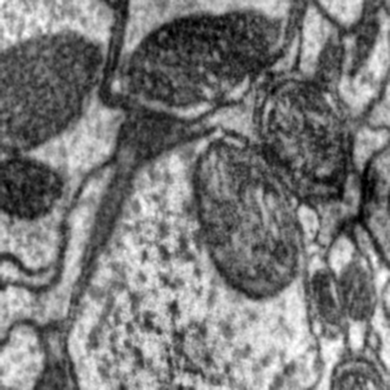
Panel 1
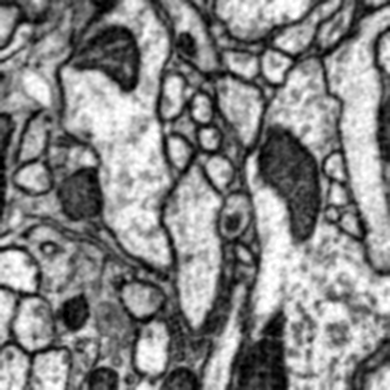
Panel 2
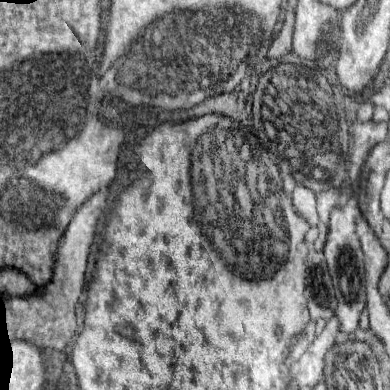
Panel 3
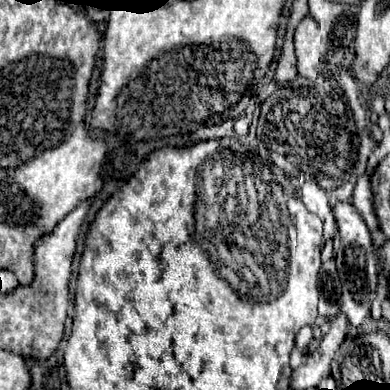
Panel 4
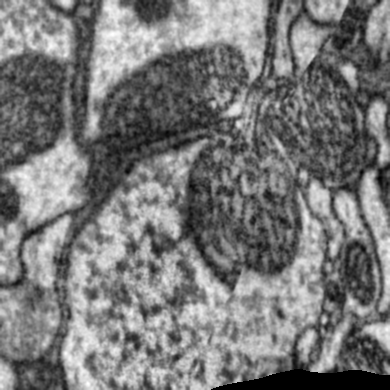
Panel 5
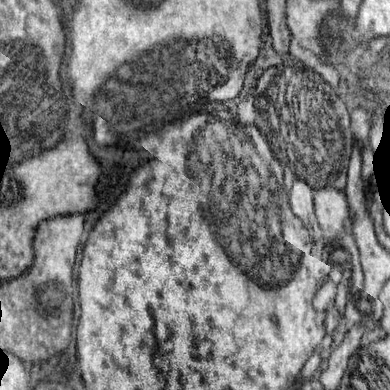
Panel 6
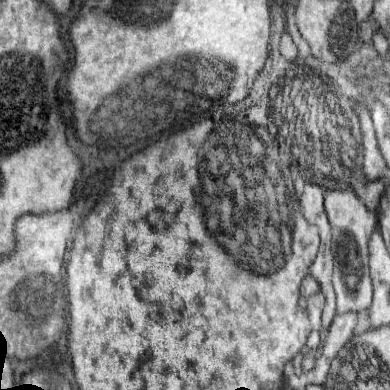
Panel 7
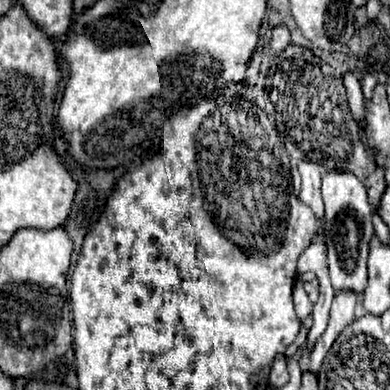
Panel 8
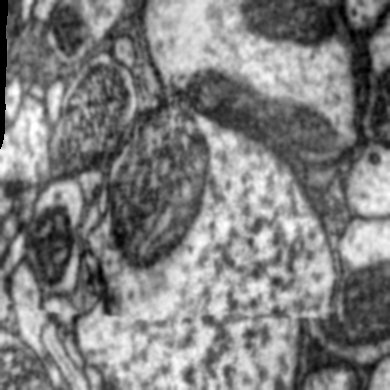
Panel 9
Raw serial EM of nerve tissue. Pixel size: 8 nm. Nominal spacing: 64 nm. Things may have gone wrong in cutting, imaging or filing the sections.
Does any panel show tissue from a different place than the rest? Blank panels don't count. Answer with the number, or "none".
2

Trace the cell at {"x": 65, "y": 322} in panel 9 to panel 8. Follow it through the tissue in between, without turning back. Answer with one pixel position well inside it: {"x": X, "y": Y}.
{"x": 303, "y": 307}

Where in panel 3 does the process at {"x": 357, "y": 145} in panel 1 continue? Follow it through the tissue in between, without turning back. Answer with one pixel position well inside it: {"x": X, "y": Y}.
{"x": 366, "y": 135}

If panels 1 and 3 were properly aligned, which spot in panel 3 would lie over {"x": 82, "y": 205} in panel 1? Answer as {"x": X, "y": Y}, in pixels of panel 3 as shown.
{"x": 88, "y": 218}

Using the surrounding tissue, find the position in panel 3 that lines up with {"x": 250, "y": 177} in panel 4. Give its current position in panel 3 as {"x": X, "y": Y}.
{"x": 247, "y": 150}

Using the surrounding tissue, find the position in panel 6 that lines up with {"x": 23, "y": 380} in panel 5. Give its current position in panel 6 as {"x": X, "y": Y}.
{"x": 40, "y": 375}

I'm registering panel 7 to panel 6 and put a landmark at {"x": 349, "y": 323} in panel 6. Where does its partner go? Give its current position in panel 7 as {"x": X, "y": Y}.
{"x": 339, "y": 315}

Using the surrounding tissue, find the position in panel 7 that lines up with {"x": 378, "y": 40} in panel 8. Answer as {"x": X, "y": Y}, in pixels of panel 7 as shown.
{"x": 382, "y": 53}

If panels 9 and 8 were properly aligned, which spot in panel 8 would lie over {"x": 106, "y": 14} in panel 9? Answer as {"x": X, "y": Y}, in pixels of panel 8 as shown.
{"x": 294, "y": 0}

